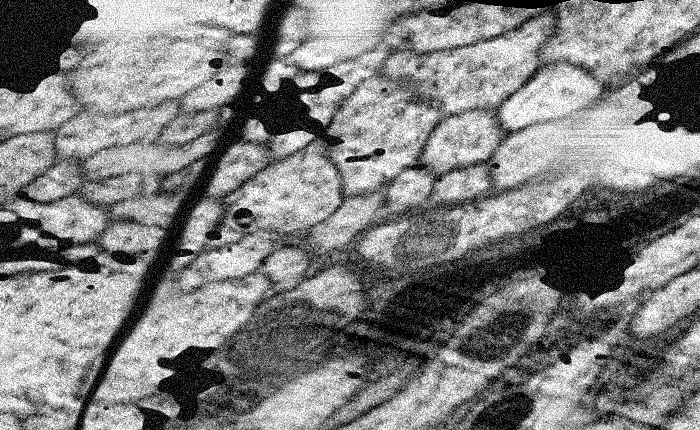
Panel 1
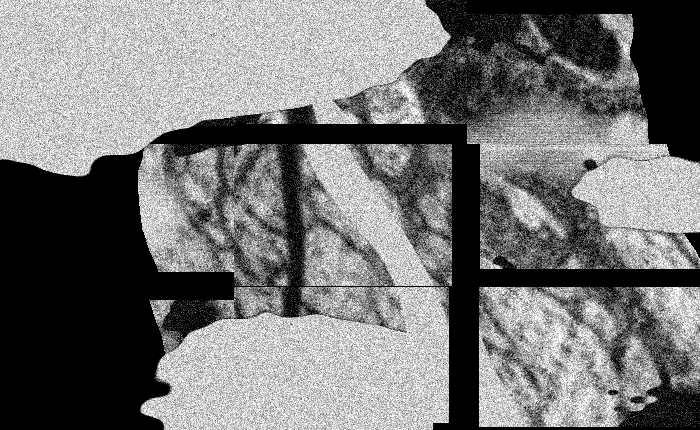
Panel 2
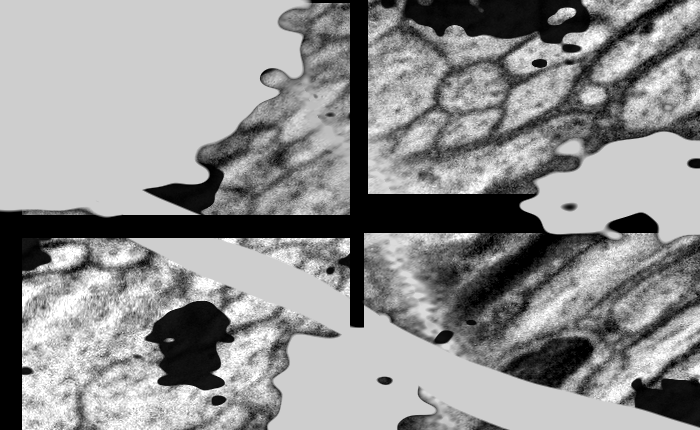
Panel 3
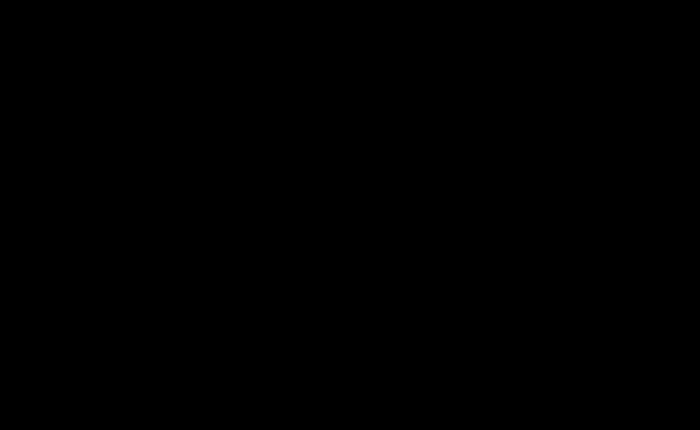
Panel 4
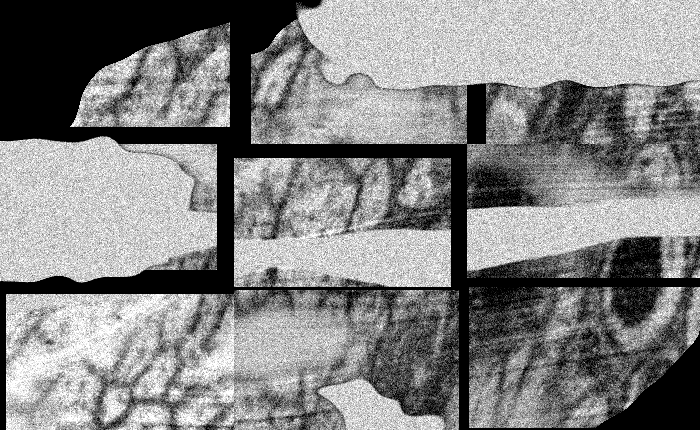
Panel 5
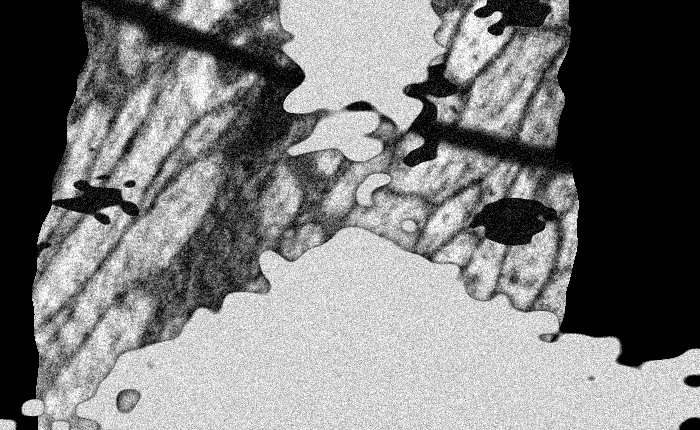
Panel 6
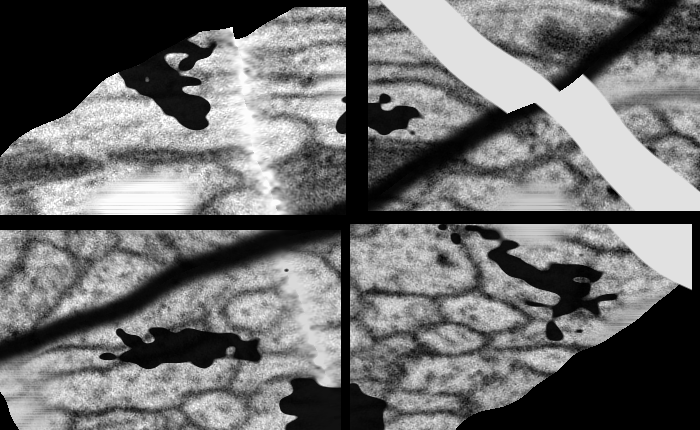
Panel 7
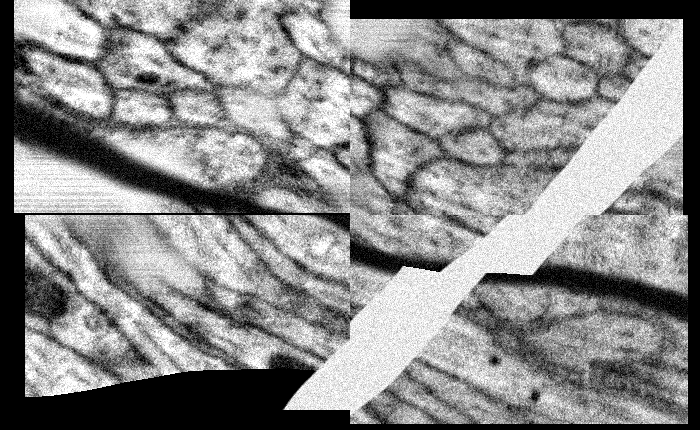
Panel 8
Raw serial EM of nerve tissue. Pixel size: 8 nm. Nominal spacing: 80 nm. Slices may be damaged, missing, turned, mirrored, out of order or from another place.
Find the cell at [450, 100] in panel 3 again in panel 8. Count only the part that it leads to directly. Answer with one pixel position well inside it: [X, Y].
[132, 63]

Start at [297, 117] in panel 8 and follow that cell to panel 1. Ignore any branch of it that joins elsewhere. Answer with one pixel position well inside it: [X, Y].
[300, 192]

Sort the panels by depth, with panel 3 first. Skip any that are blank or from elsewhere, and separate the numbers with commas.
3, 2, 5, 1, 6, 7, 8

